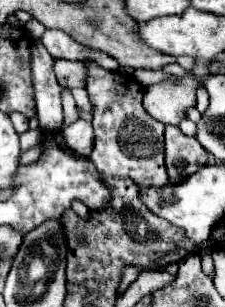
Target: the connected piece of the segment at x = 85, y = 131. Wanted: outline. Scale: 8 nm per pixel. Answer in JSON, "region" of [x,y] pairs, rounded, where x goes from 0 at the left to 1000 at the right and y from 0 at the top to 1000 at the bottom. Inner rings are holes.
{"region":[[[347,388],[338,401],[302,407],[302,414],[276,427],[276,440],[284,440],[293,472],[302,472],[320,492],[338,492],[347,505],[373,505],[373,511],[400,505],[409,472],[418,472],[418,420],[409,420],[409,407],[400,407],[391,394]]]}

